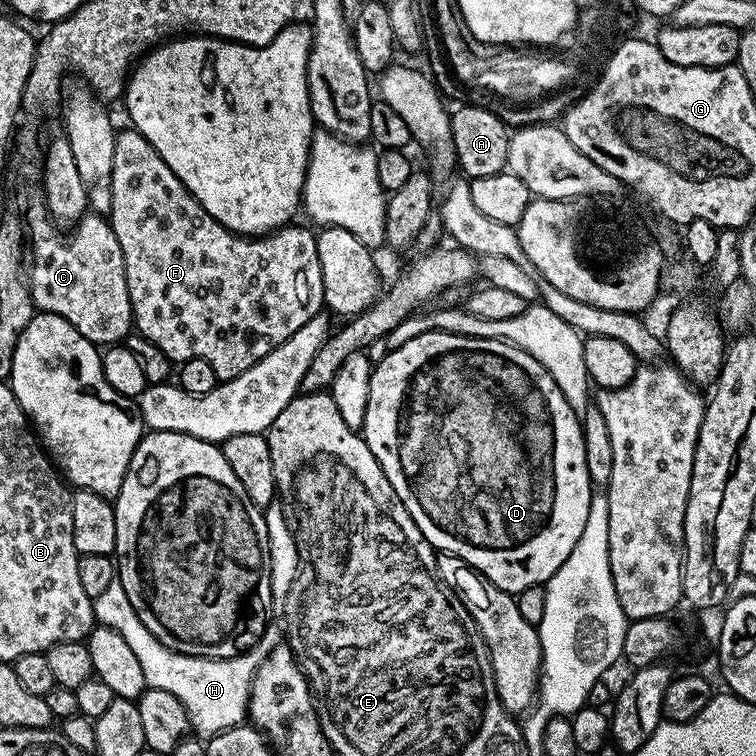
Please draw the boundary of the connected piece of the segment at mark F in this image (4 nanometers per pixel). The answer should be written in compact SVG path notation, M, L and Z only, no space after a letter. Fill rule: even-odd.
M128 126L126 130L117 131L116 145L114 146L114 170L110 178L110 198L112 199L112 211L110 213L110 223L114 234L118 238L118 246L122 246L122 258L126 266L126 286L130 290L130 306L132 307L132 323L135 331L141 336L145 336L166 358L173 362L183 362L202 358L214 366L214 374L217 381L232 380L252 366L260 359L266 358L272 350L280 343L286 342L294 330L302 330L310 318L321 315L325 307L323 296L322 266L319 265L318 246L316 245L317 233L311 227L292 228L285 226L275 232L268 233L267 236L249 238L238 236L226 226L222 226L202 207L197 200L186 190L186 186L162 162L162 158L146 142L146 138L135 128Z

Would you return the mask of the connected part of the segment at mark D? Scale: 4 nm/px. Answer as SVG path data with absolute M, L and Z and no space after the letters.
M427 332L418 334L418 338L410 338L410 342L400 348L391 349L373 367L362 435L374 458L378 458L390 486L394 486L394 494L398 494L410 518L414 518L418 530L422 530L424 541L431 544L437 553L463 560L503 592L518 594L527 588L547 585L548 579L560 569L562 562L566 562L570 550L574 550L578 538L582 538L582 530L586 530L594 485L586 470L584 433L580 430L580 422L581 417L570 406L570 402L562 398L562 390L558 390L549 372L515 344L509 344L506 340L487 340L449 332Z

